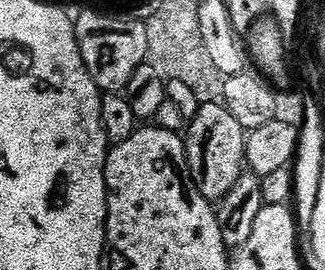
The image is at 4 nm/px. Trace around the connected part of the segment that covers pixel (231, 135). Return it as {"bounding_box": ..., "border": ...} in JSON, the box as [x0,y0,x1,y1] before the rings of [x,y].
{"bounding_box":[184,101,247,201],"border":[[[205,101],[198,112],[191,117],[184,136],[185,152],[189,162],[189,172],[193,183],[210,201],[220,201],[231,191],[235,181],[246,170],[245,142],[247,132],[235,121],[235,117],[225,108],[224,102]]]}

